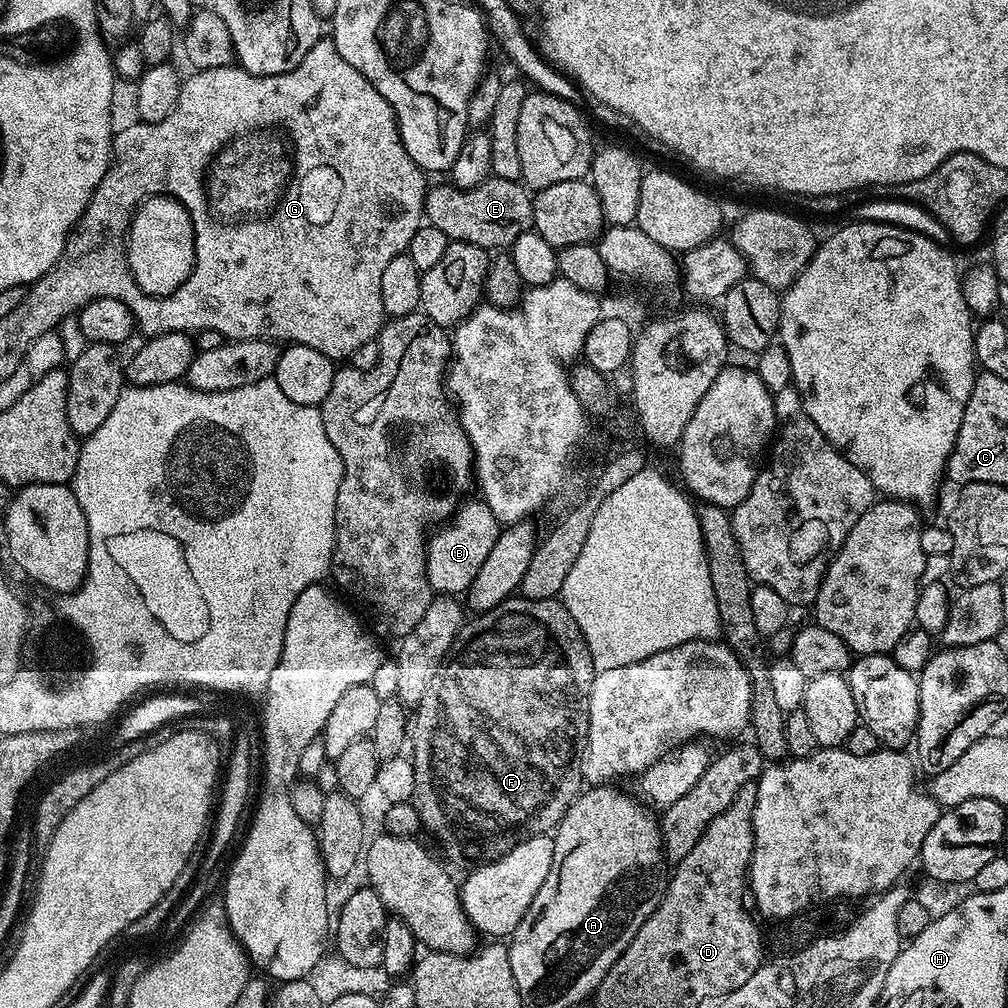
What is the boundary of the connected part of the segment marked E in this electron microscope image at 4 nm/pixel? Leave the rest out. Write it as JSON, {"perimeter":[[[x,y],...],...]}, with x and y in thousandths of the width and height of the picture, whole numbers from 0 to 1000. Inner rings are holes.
{"perimeter":[[[485,176],[480,182],[466,188],[453,187],[441,181],[422,191],[421,200],[422,217],[429,222],[444,238],[449,241],[468,242],[481,248],[498,248],[507,245],[514,233],[525,229],[529,220],[528,194],[523,186],[515,180]]]}

